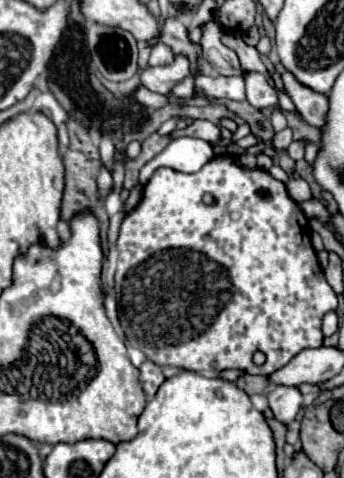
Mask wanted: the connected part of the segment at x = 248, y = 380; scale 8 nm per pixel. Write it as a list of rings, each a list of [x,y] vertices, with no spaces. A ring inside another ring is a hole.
[[[245,373],[245,375],[237,381],[237,385],[239,385],[243,391],[247,391],[249,395],[261,395],[261,393],[269,387],[269,379],[267,379],[267,377],[259,377],[259,375],[249,375],[249,373]]]

